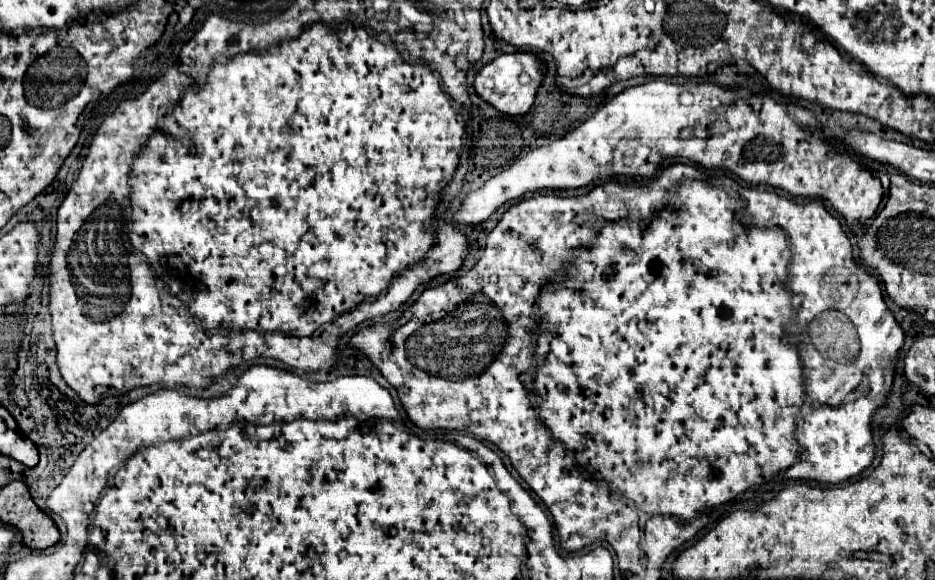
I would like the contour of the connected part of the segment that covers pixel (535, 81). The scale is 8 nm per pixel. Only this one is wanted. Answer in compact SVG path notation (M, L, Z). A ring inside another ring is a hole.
M526 52L502 54L478 70L474 78L474 90L484 102L488 102L490 106L494 106L504 114L510 114L510 116L526 114L542 82L542 70L544 70L544 64L534 54L526 54Z

